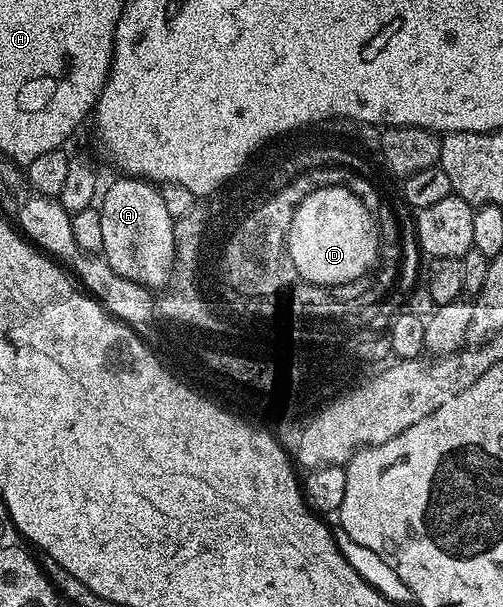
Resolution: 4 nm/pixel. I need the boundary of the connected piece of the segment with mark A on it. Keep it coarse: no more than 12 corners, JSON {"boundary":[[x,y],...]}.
{"boundary":[[118,178],[100,196],[101,255],[165,289],[174,223],[156,188]]}

